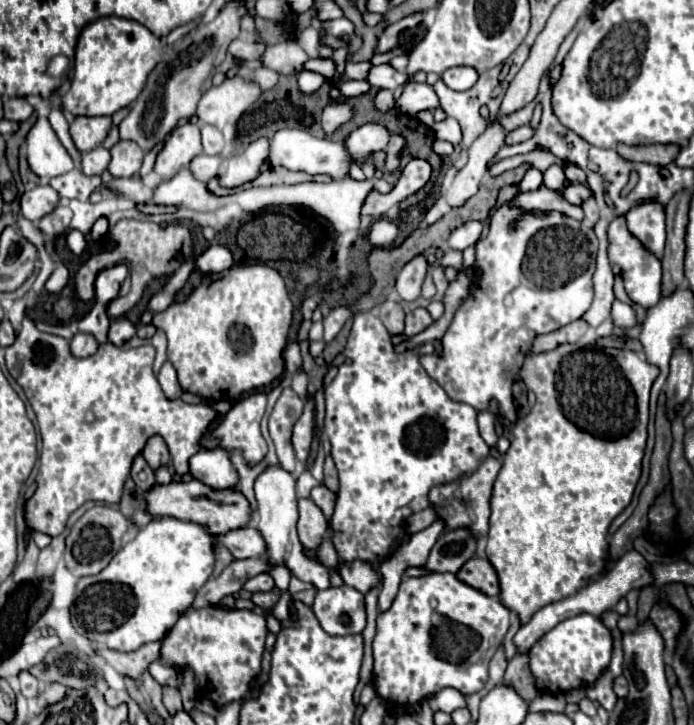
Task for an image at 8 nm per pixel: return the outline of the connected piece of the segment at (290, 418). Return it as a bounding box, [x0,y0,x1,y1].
[268,388,304,472]

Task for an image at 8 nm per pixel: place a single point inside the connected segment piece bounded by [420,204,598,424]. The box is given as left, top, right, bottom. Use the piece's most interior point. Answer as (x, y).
(533, 280)

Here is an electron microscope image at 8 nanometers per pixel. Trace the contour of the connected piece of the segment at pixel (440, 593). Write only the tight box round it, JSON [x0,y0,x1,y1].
[372,574,510,708]

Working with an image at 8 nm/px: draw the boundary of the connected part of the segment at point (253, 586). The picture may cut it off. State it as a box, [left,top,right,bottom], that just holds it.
[244,574,274,592]

